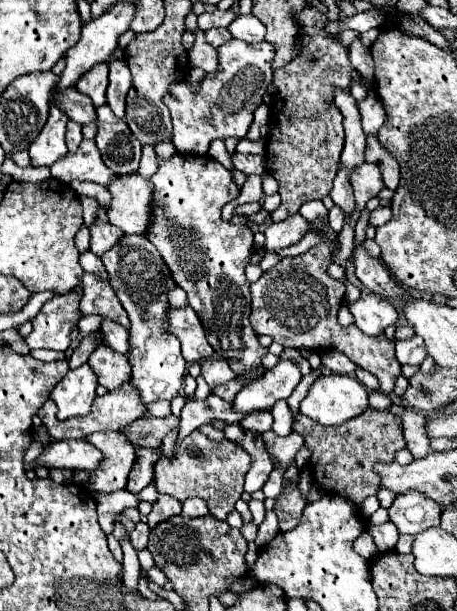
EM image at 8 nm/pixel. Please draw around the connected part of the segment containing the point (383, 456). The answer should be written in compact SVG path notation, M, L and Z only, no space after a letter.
M372 409L366 411L362 419L350 419L350 423L342 423L342 427L322 427L298 413L292 429L304 437L304 447L310 451L308 471L312 483L316 483L324 495L338 495L354 507L360 507L366 497L376 495L380 487L380 475L374 471L374 465L390 463L396 451L406 449L400 417L390 411Z

